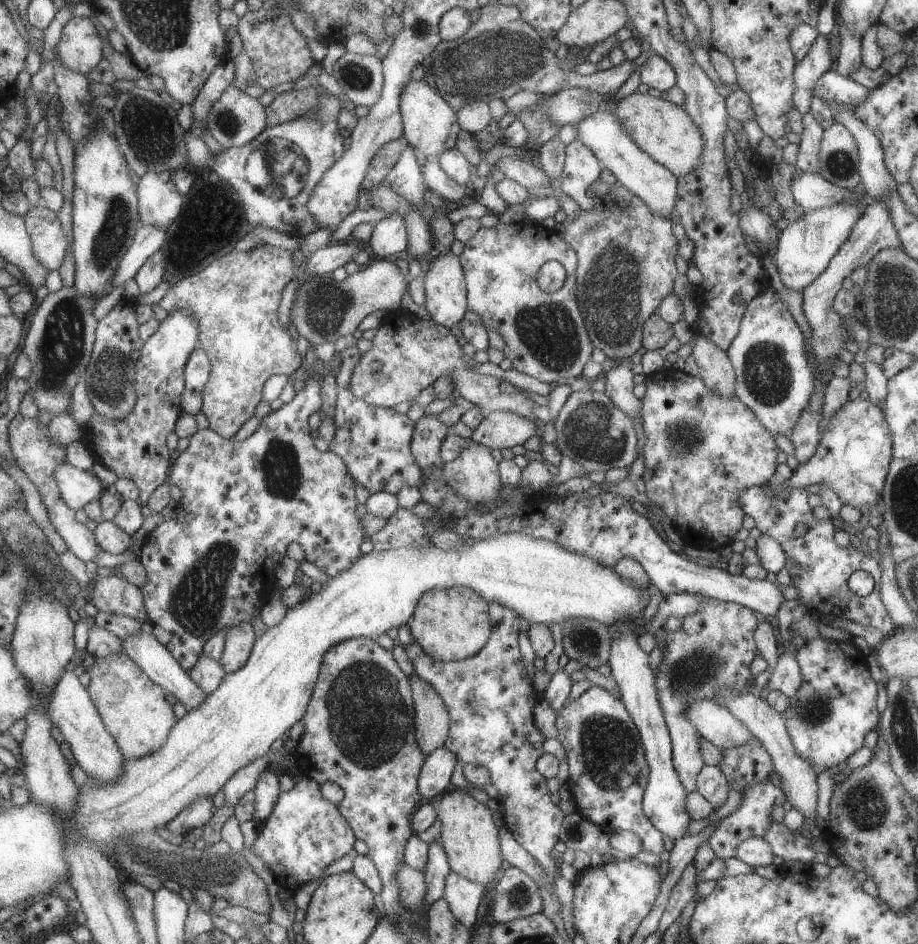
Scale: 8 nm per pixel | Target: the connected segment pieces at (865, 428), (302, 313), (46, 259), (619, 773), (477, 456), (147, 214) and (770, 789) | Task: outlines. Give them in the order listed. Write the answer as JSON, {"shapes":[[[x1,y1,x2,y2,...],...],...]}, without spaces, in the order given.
{"shapes":[[[858,398,854,401,847,400,828,418,827,426,820,432,815,452,804,463,799,463,796,469,792,470,788,480,781,479,779,482,778,478,775,478,763,485,767,485,776,495,780,495,785,489,818,484,821,488,832,490,843,505,849,504,857,509,862,506,866,512,869,506,876,504,877,499,881,499,880,492,884,487,884,478,892,459,891,449,890,430,882,410,879,410,877,405,871,404,871,401]],[[372,258,365,268,361,268,357,273,347,275,341,281,335,281,333,278,327,278,322,275,304,275,295,289,294,306,290,309,290,322,295,326,298,336,302,336,309,342,311,347,323,342,335,342,341,336,352,334,353,330,367,314,375,310,395,310,400,308,399,301,403,292,407,291,409,277,403,277,399,272,393,259,375,259]],[[45,206,31,207,22,219,35,258,48,271,57,271,69,246,57,214]],[[593,685,579,698,564,704,556,713,557,740,565,751,568,766,566,785,578,806,577,812,600,826,605,833,616,830,633,832,639,837,643,851,659,854,663,850,662,836,648,820,642,809,642,797,648,781,648,764,635,723,631,720,625,705,603,688]],[[471,440,452,461,441,466,451,490,470,503,485,503,495,498,503,485,490,449]],[[151,171,138,178,138,217,143,225,167,226,181,210,183,195,171,180,172,171]],[[765,779,753,783,742,792,739,806,731,814,722,818,707,839,716,858,728,859,736,856,736,848,749,837,761,837,772,825,771,808,781,806,786,800,784,792]]]}

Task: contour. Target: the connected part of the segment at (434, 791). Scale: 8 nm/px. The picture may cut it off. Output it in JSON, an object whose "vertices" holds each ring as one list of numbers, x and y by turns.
{"vertices":[[444,746,432,750,421,765,416,787,425,800,441,796,445,786,449,784,451,772,455,770,456,756]]}

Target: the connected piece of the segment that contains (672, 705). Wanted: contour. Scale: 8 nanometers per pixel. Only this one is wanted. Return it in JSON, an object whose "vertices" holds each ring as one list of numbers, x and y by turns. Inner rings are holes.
{"vertices":[[698,597,698,610,679,618,680,627,666,631,661,663,654,672,657,700,663,711,672,748,672,765,686,792,695,791,695,778,701,761,702,736,686,717,691,703,712,700,722,689,744,695,753,684,749,663,756,657,754,630,759,616,737,603]]}

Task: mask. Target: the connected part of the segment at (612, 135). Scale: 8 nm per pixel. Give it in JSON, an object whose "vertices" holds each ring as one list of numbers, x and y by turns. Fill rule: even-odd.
{"vertices":[[599,109,597,113,575,124,577,136,601,163,616,178,617,184,623,186,632,195,640,198,647,208,656,215,669,219,675,208,678,196,677,177,662,164,655,162,644,153,625,133,616,121,614,114,605,114]]}

